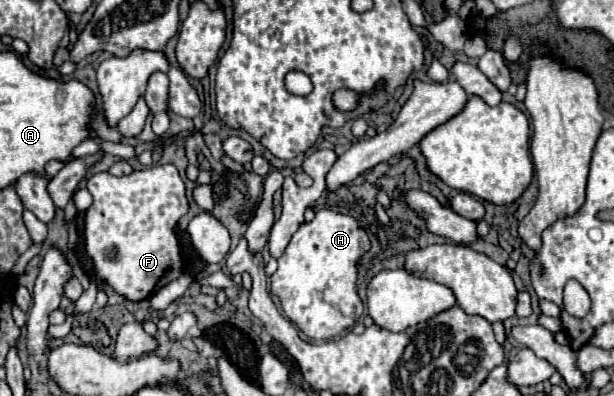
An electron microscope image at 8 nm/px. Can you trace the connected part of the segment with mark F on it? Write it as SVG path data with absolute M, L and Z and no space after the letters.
M172 164L134 170L128 176L112 176L110 172L98 172L88 182L94 202L86 210L84 218L84 242L86 254L94 262L94 276L90 276L88 290L84 291L73 312L61 325L50 325L48 335L63 338L72 329L74 314L89 312L97 295L100 282L112 286L128 300L150 300L168 280L176 280L184 274L182 248L174 232L178 220L188 212L186 186Z

